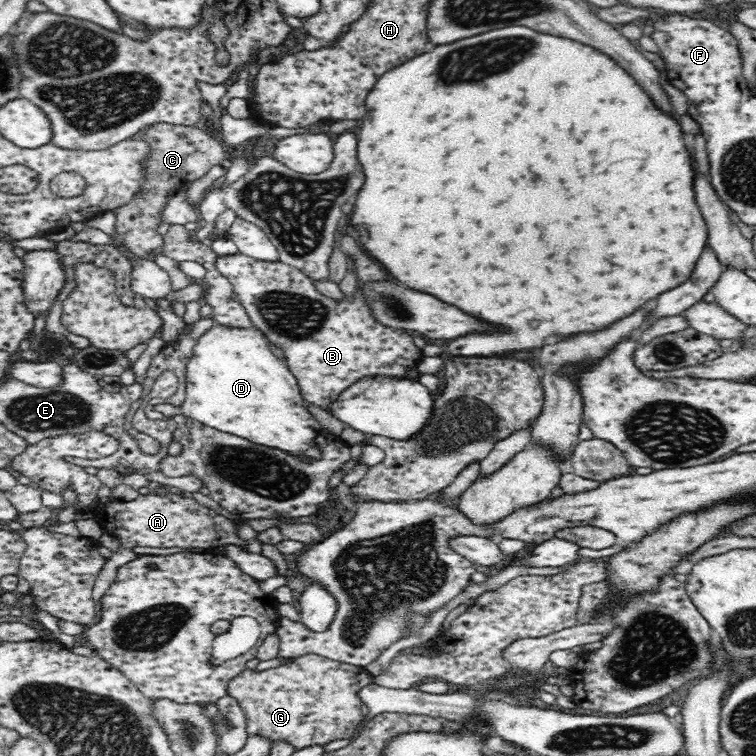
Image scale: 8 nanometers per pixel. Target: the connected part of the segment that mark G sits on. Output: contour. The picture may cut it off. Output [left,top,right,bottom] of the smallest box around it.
[226,653,376,750]

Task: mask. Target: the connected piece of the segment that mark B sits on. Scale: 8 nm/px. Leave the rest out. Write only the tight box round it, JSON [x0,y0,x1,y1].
[216,232,424,419]

